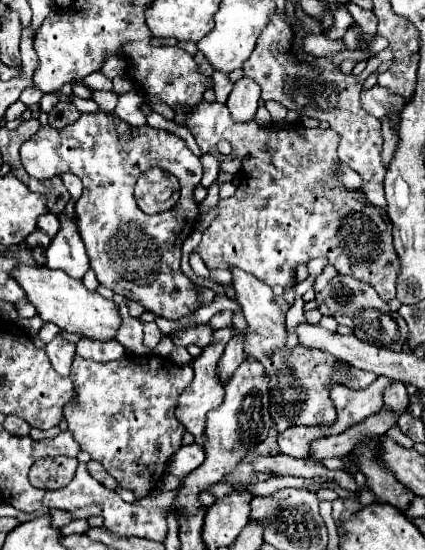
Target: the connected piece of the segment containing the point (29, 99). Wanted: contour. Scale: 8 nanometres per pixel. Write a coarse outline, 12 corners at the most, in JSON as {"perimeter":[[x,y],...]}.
{"perimeter":[[28,87],[22,91],[20,101],[30,107],[40,101],[44,93]]}

